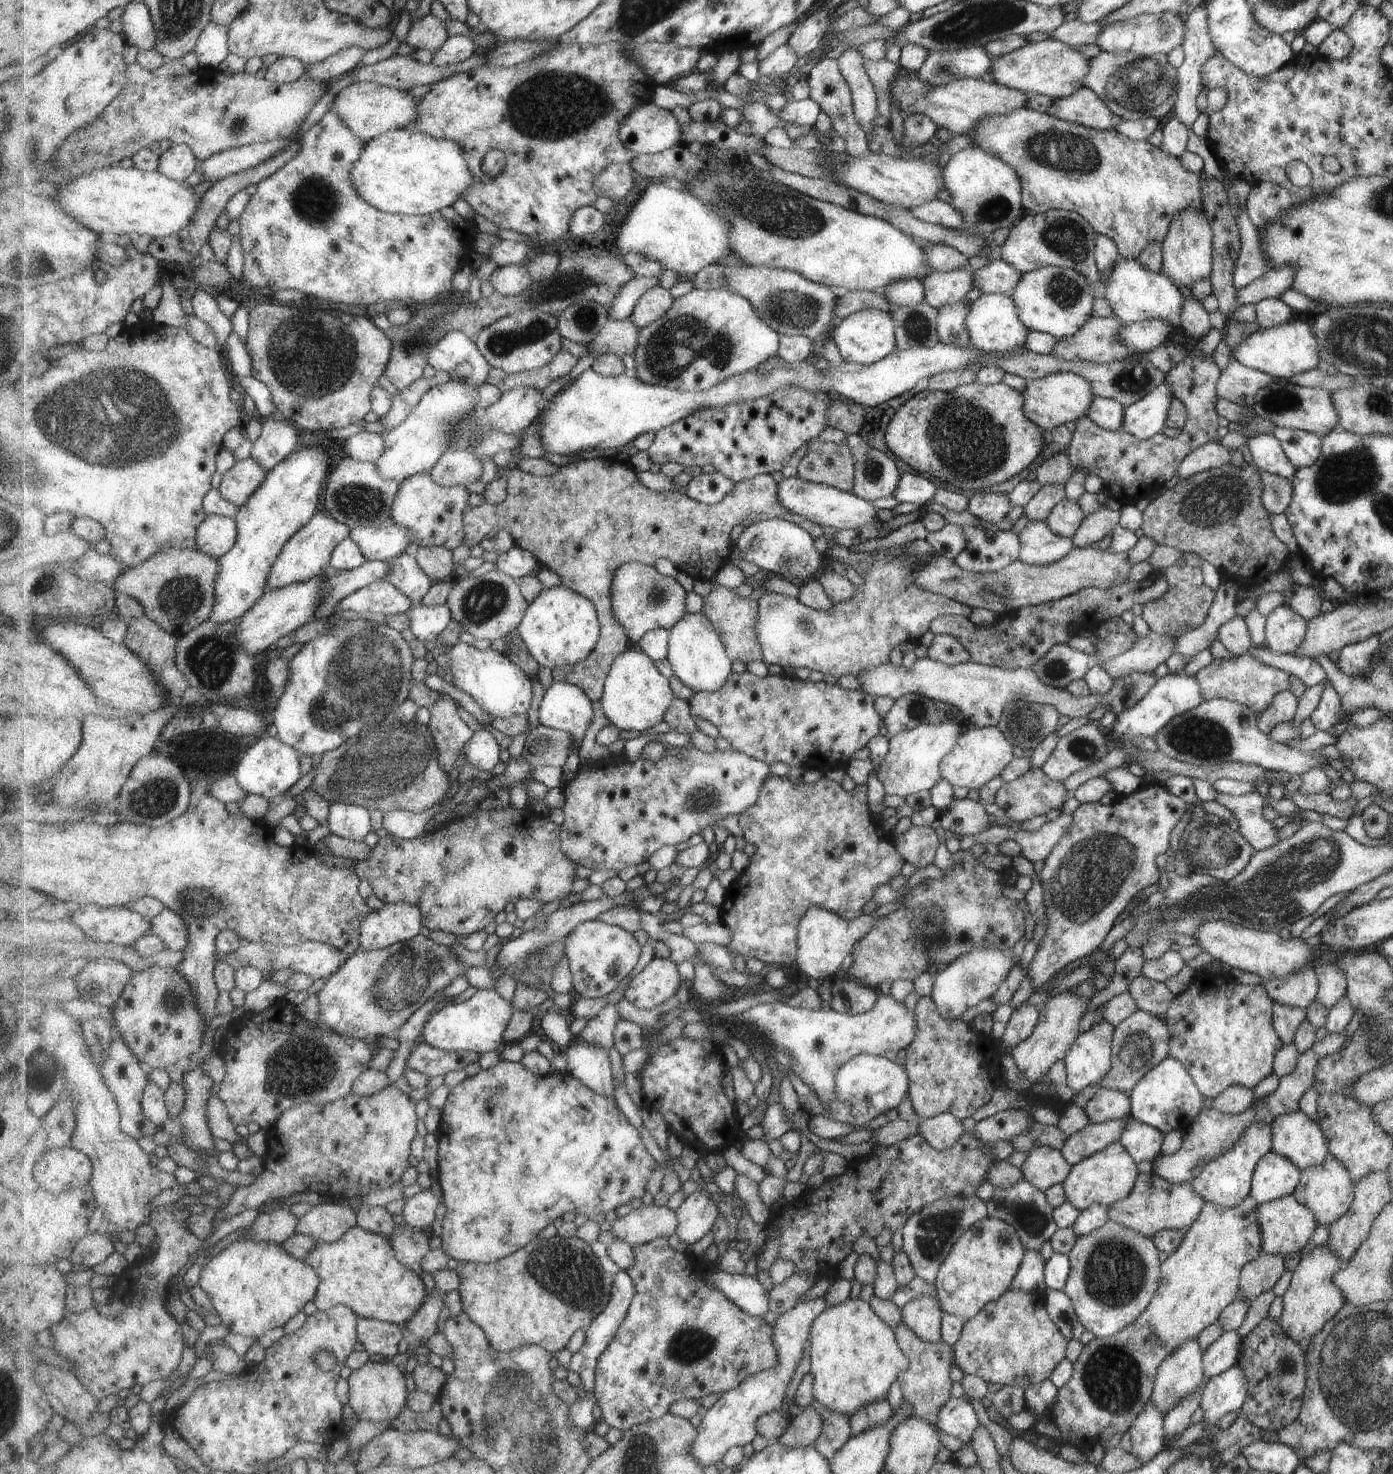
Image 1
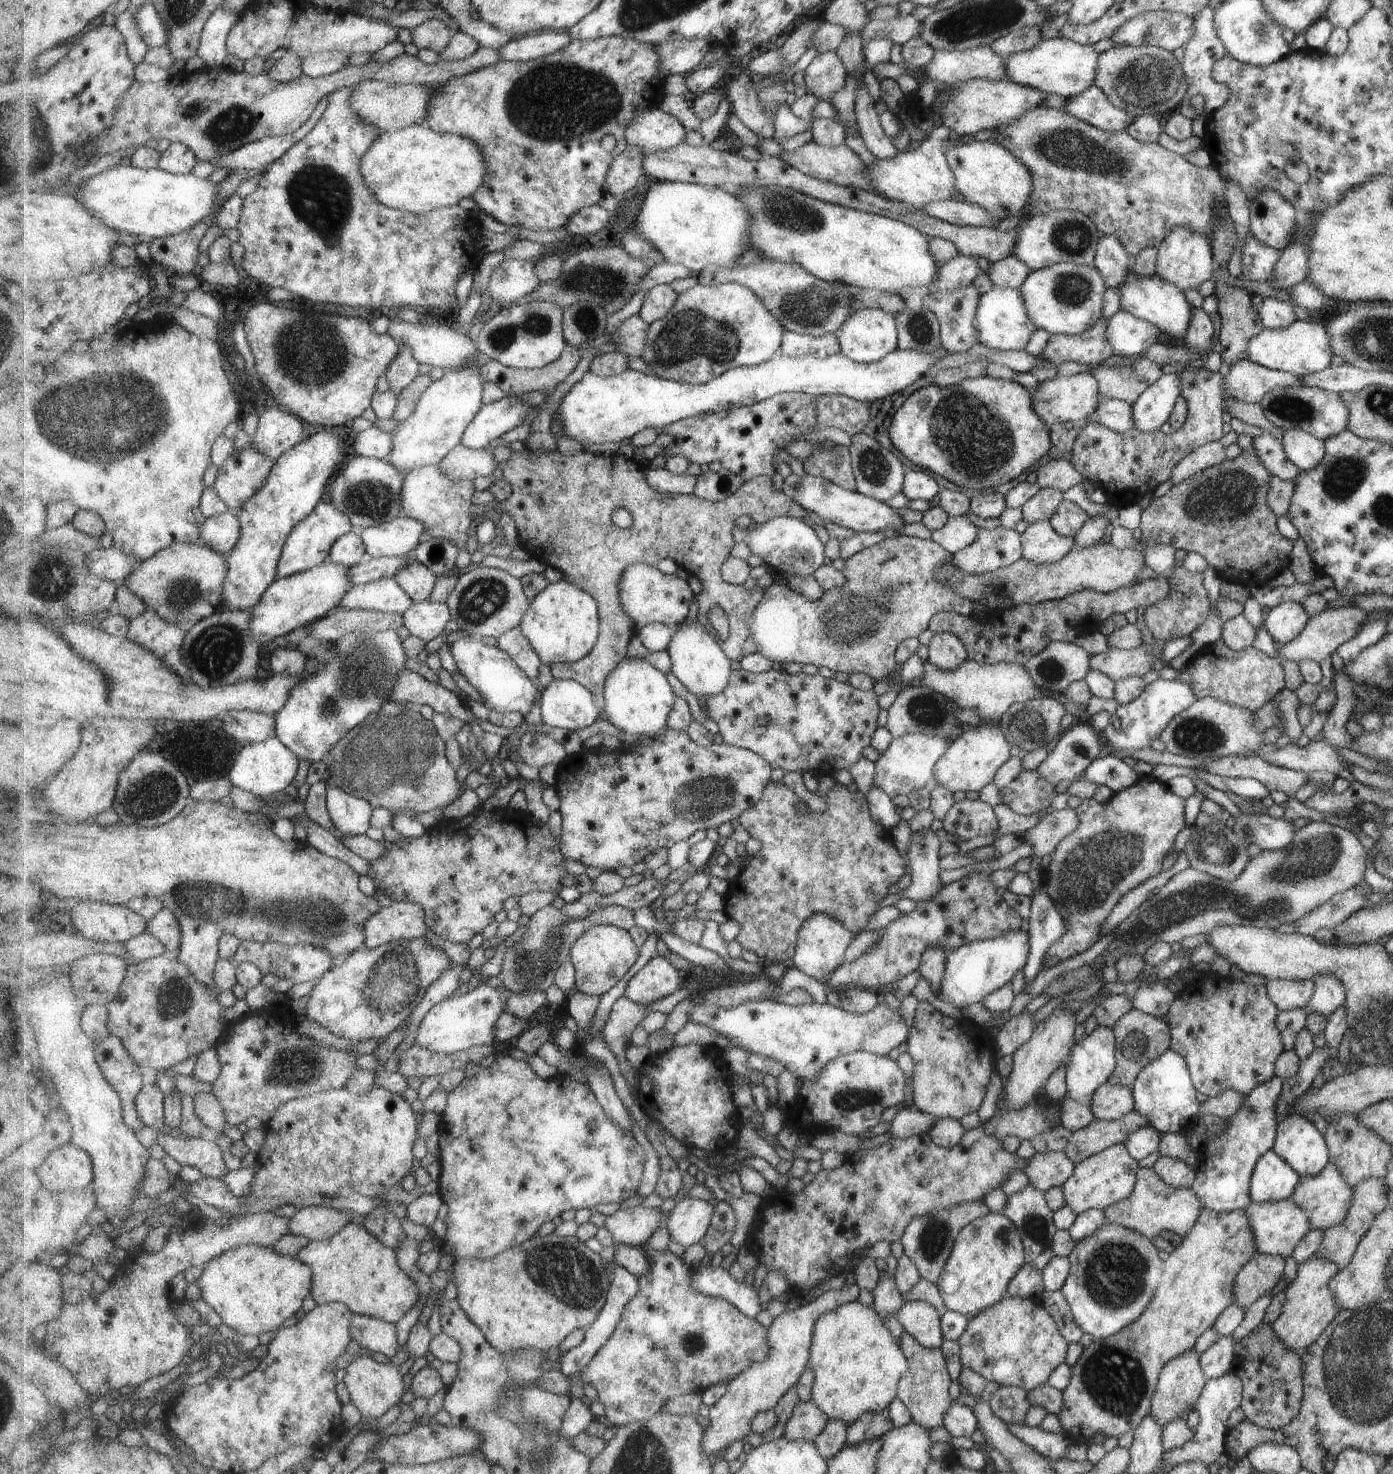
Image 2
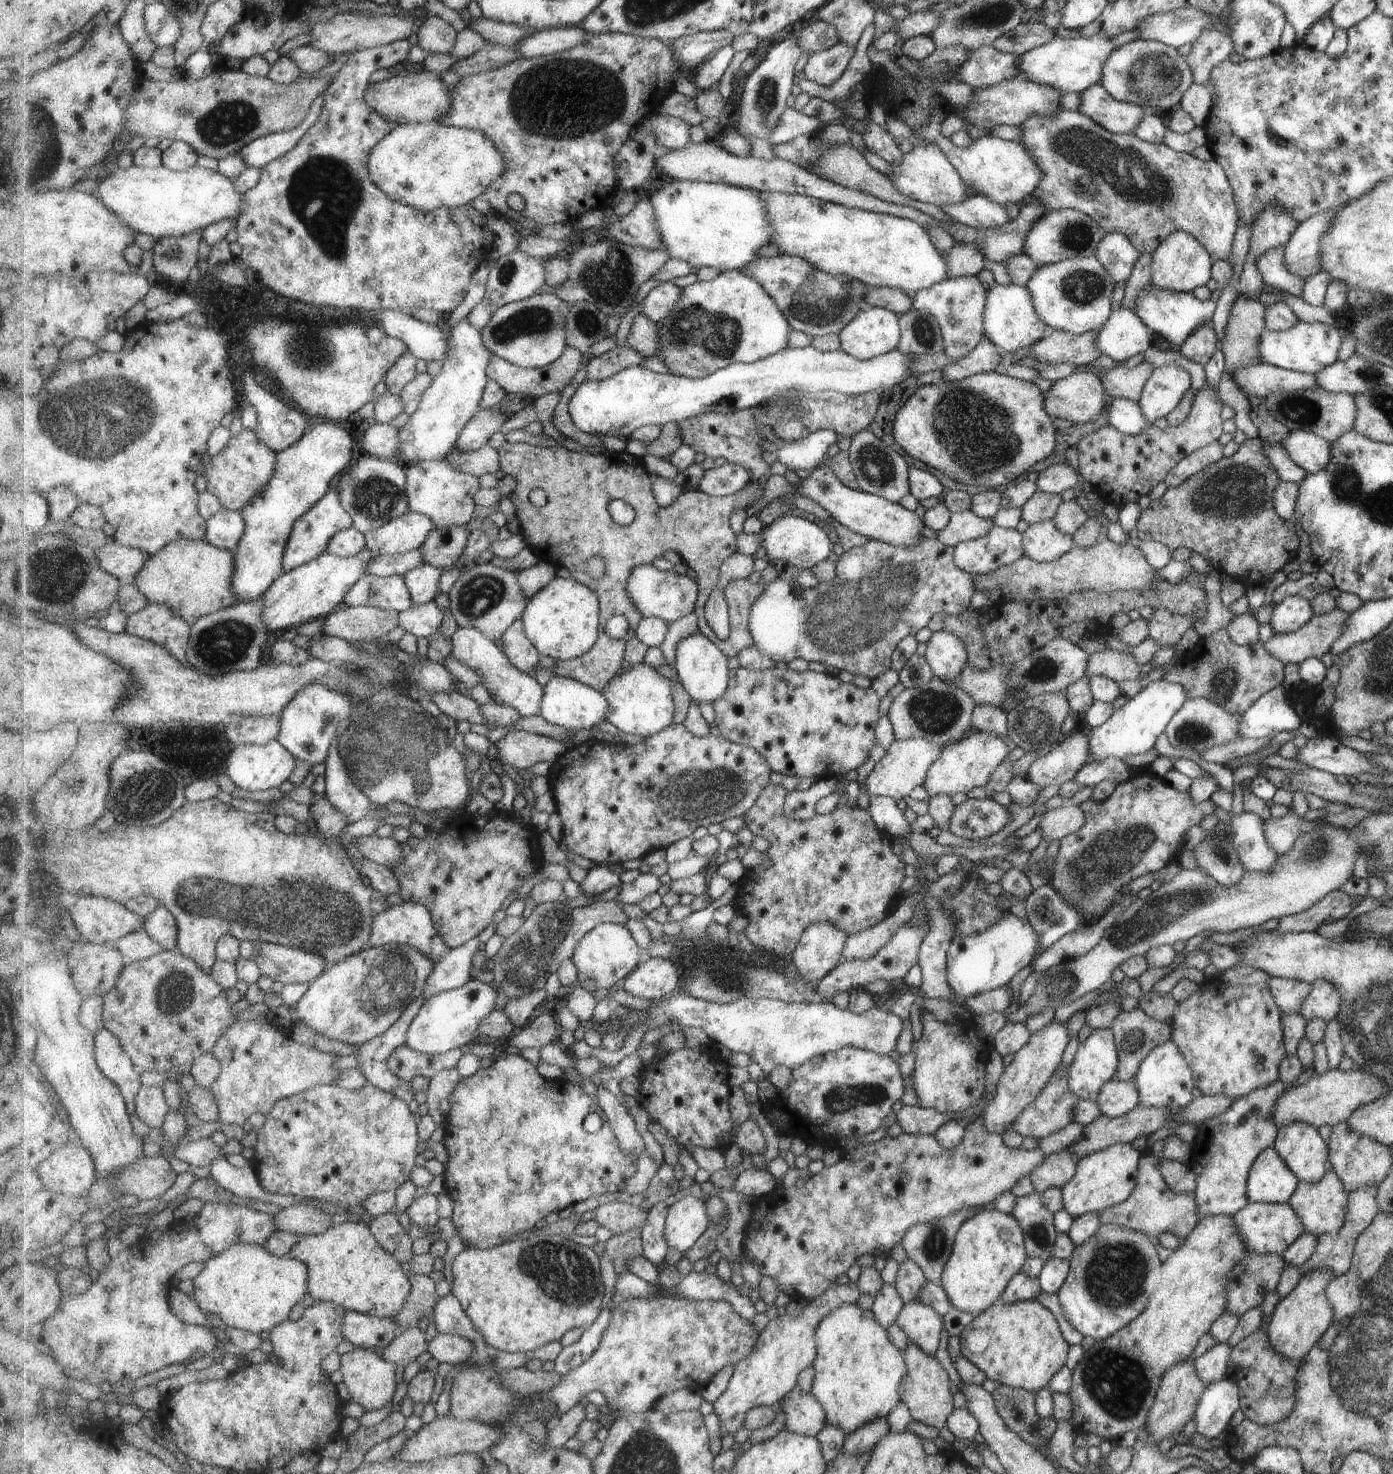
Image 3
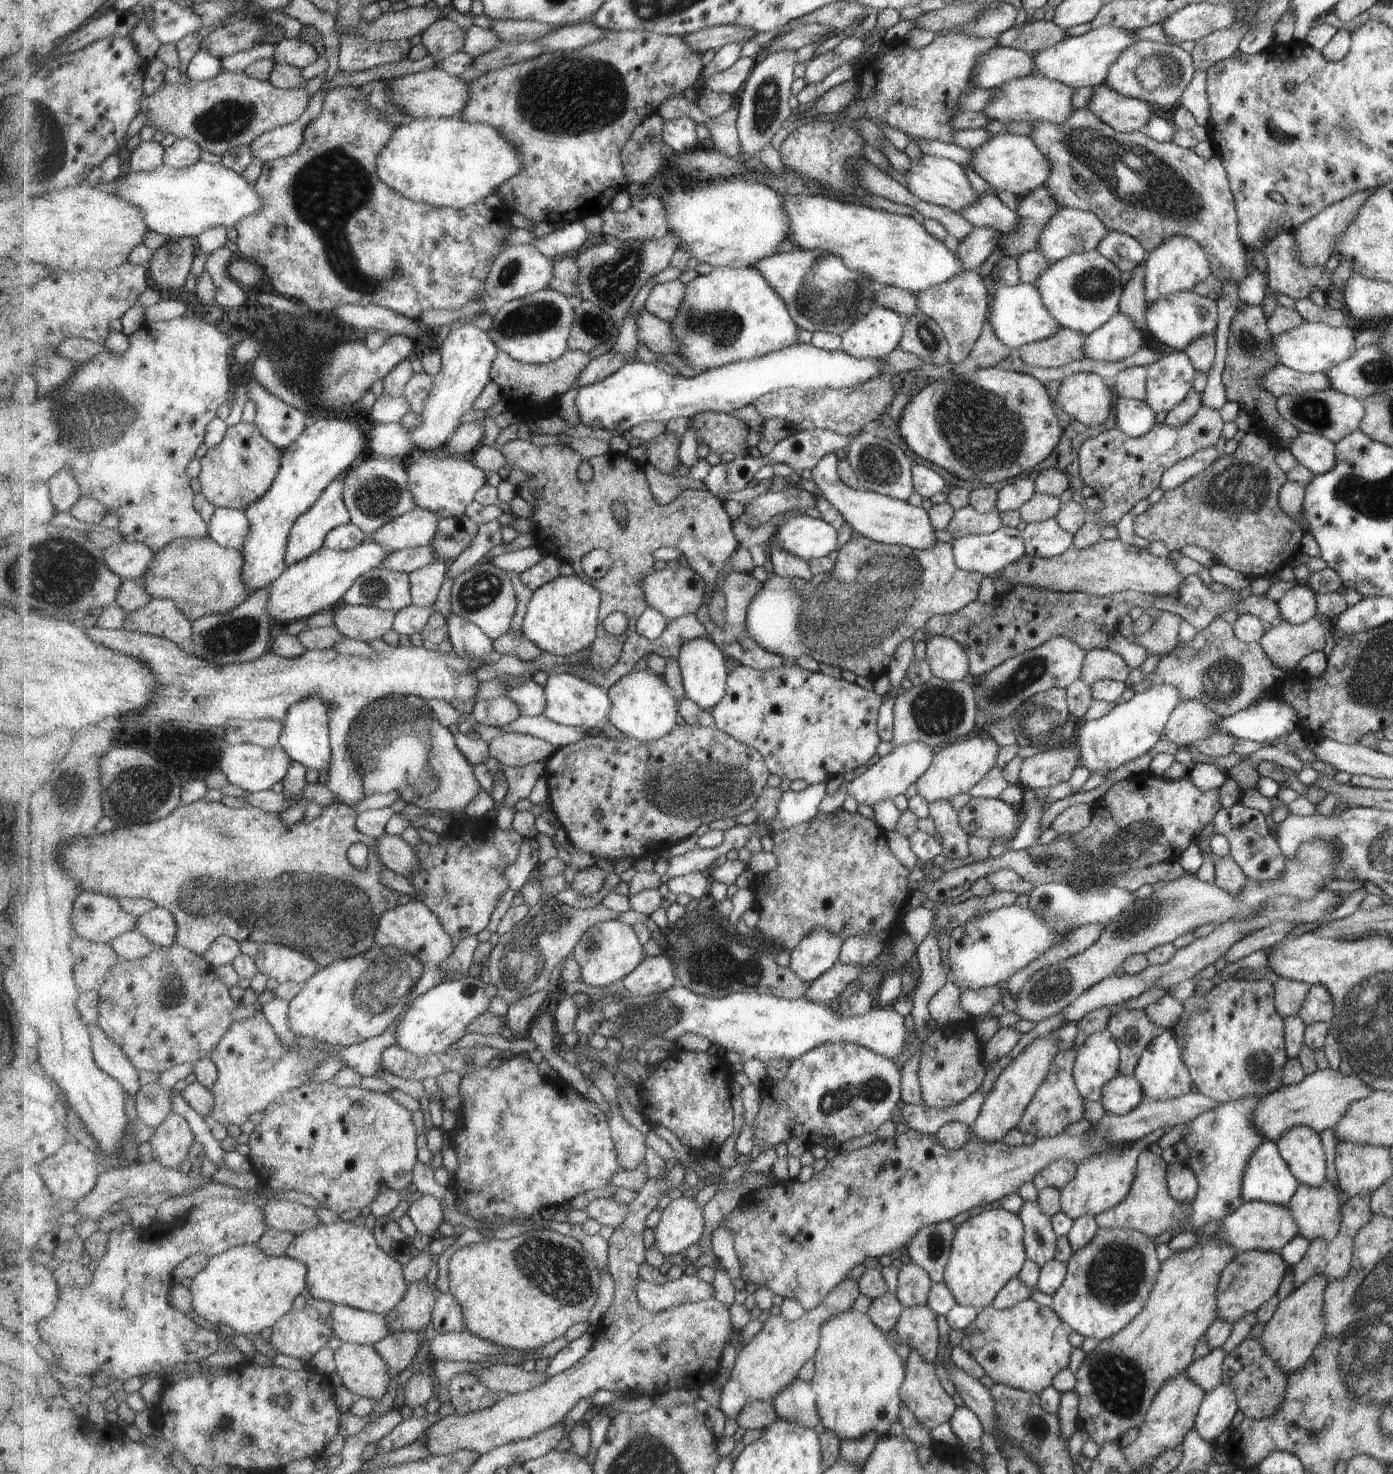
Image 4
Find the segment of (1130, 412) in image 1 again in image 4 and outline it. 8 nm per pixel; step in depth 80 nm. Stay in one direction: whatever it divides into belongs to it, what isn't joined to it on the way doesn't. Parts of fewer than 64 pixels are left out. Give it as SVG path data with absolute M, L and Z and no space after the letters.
M1183 351L1167 353L1146 366L1146 394L1143 402L1152 411L1169 412L1192 388L1194 365Z

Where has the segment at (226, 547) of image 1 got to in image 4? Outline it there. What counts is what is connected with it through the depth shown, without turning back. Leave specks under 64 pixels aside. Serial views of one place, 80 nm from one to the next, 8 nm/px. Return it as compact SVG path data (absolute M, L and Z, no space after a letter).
M216 508L209 523L209 536L224 547L240 549L245 542L251 521L244 509Z

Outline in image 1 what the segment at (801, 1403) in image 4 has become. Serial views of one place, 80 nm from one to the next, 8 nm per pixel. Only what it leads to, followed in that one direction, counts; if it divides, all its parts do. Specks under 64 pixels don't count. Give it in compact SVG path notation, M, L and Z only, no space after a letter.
M819 1406L803 1408L800 1415L791 1417L790 1427L777 1442L789 1448L813 1445L823 1428L823 1417Z

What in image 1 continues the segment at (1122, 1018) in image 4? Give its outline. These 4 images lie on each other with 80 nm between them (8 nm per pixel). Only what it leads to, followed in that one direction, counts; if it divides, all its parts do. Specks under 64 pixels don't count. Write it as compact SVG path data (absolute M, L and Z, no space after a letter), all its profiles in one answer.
M1139 1009L1114 1025L1113 1040L1110 1043L1110 1068L1094 1084L1092 1091L1097 1088L1113 1089L1126 1094L1133 1091L1139 1079L1168 1056L1167 1025L1160 1017Z

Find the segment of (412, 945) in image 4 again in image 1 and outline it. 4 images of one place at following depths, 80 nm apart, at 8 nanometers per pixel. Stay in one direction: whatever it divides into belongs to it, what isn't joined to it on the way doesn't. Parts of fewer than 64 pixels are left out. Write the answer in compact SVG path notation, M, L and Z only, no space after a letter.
M407 902L384 903L361 926L361 949L374 951L414 939L424 926L422 909Z

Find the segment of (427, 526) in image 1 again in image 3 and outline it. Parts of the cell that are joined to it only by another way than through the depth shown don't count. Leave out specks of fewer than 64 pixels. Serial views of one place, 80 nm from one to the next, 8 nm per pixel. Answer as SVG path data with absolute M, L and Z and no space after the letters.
M418 461L406 467L406 491L410 502L410 510L422 515L430 516L436 528L461 525L472 525L473 512L475 512L475 493L480 489L479 478L471 473L461 472L449 461Z

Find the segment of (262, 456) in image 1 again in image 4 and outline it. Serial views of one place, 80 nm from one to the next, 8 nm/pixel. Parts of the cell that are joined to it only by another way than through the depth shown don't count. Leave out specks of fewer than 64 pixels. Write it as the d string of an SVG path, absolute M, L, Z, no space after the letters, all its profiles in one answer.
M252 378L245 379L245 392L258 404L255 424L269 442L286 449L295 442L307 426L303 410L283 402Z

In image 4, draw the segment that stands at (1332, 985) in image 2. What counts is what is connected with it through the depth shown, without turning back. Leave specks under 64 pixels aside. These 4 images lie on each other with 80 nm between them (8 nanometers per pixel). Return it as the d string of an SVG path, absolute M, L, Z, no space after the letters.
M1322 984L1311 985L1298 1008L1298 1015L1305 1025L1319 1021L1328 1023L1334 1016L1334 1002L1330 992Z

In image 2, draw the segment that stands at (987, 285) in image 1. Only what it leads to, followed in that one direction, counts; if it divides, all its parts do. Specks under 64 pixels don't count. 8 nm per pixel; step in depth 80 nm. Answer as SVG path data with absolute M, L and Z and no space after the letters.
M1007 255L998 261L993 261L985 274L988 275L992 285L1016 289L1025 280L1029 271L1031 271L1030 268L1017 257Z

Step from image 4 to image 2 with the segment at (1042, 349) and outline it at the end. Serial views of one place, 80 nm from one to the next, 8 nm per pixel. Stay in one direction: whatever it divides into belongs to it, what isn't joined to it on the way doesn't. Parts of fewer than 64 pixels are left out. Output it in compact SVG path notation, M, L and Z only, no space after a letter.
M1101 316L1079 334L1052 334L1039 357L1056 366L1061 362L1099 365L1115 355L1107 340L1107 326L1108 319Z

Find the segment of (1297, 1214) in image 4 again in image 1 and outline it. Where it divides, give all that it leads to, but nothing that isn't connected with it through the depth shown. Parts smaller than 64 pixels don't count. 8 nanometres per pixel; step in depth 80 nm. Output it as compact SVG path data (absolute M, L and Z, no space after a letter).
M1327 1154L1323 1163L1318 1167L1300 1171L1298 1186L1294 1188L1292 1195L1295 1200L1314 1212L1314 1219L1318 1225L1328 1226L1349 1210L1350 1204L1354 1200L1354 1183L1342 1161Z

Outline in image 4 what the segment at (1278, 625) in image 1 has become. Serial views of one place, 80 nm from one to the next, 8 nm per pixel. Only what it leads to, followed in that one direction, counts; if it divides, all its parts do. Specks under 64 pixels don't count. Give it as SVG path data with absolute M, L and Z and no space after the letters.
M1305 585L1287 589L1276 603L1281 623L1298 625L1316 613L1316 595Z

